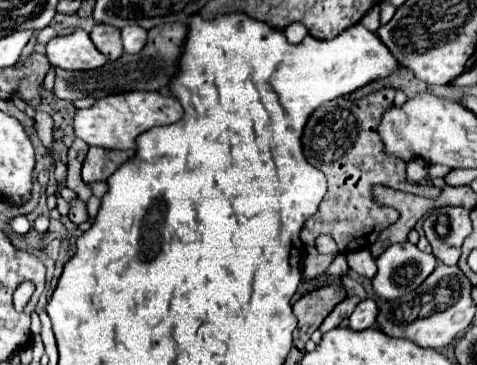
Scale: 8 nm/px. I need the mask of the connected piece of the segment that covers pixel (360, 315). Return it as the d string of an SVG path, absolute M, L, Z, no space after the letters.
M362 300L356 310L352 312L352 316L348 318L350 320L350 330L368 330L368 328L374 328L376 324L376 314L378 314L378 306L374 300Z

